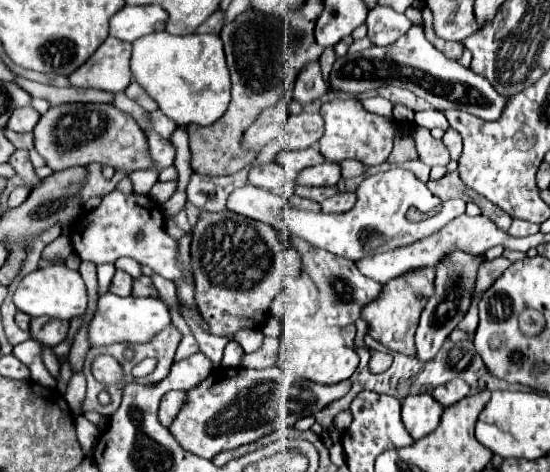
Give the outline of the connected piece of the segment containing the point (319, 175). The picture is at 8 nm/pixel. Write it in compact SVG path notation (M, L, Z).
M321 163L315 167L307 167L299 173L297 183L309 187L333 187L341 179L341 167L337 163Z

